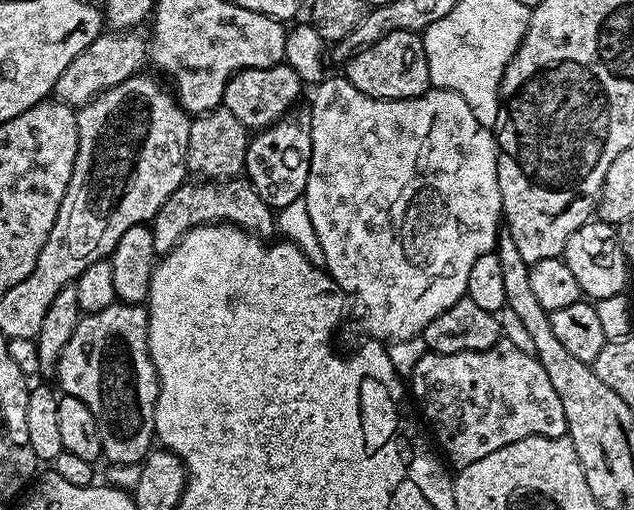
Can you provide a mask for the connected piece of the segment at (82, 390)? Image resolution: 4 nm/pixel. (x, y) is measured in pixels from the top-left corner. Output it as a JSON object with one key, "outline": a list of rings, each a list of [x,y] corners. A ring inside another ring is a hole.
{"outline":[[[115,301],[100,313],[83,314],[60,357],[57,379],[65,394],[80,397],[92,409],[92,417],[100,425],[103,456],[111,464],[142,463],[156,439],[154,406],[158,400],[158,374],[148,349],[145,306]]]}

